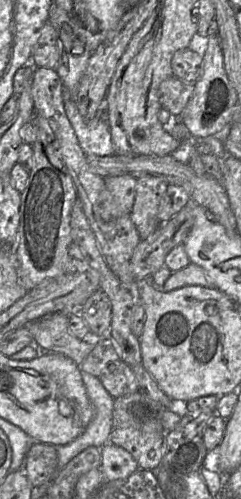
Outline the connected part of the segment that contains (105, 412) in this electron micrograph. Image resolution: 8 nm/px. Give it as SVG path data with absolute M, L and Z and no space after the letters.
M82 371L82 379L93 408L93 416L81 435L66 445L56 446L59 468L90 446L101 448L109 442L114 428L115 398L106 391L98 377Z

